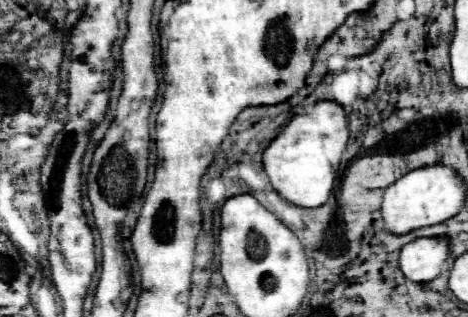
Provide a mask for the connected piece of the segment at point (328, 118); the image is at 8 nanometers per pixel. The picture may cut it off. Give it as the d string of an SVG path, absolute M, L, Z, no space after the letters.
M317 101L313 113L293 115L281 133L263 151L263 167L273 189L293 205L319 207L329 199L339 161L349 139L343 107L335 101Z

